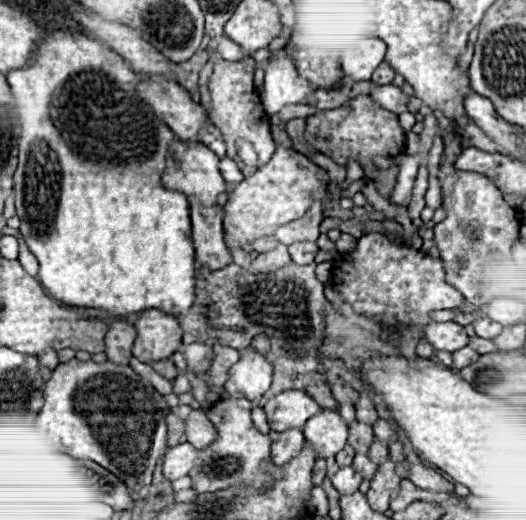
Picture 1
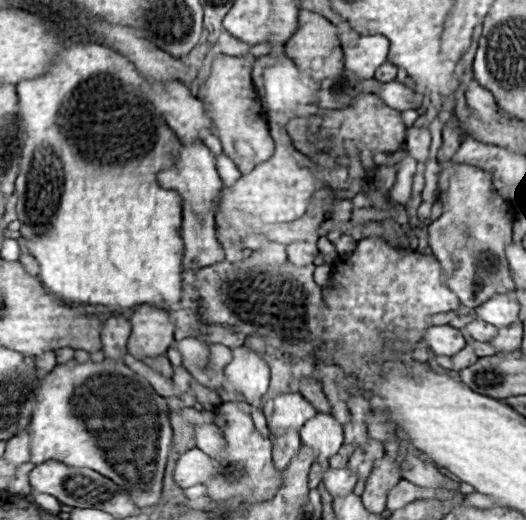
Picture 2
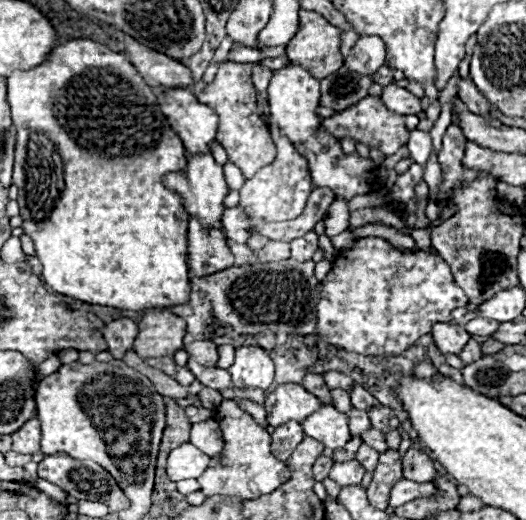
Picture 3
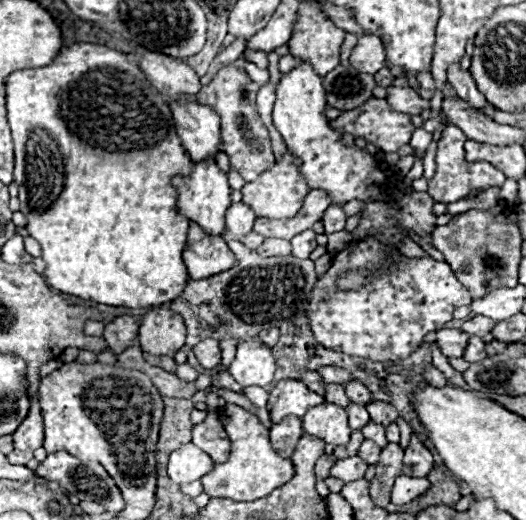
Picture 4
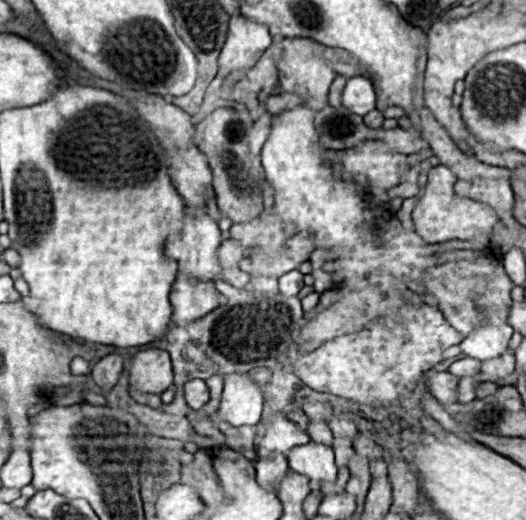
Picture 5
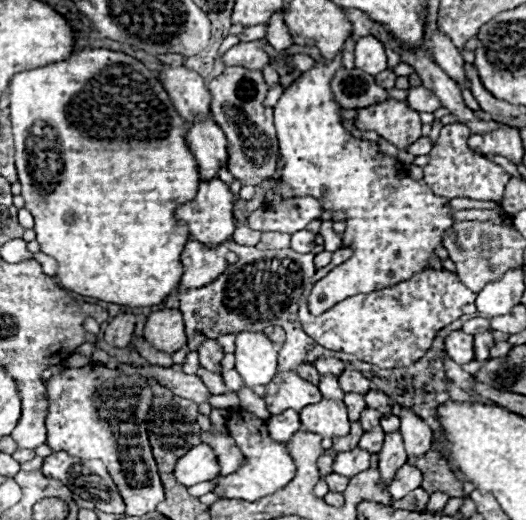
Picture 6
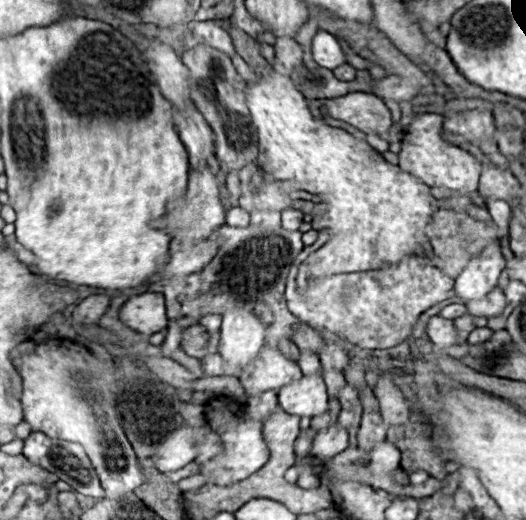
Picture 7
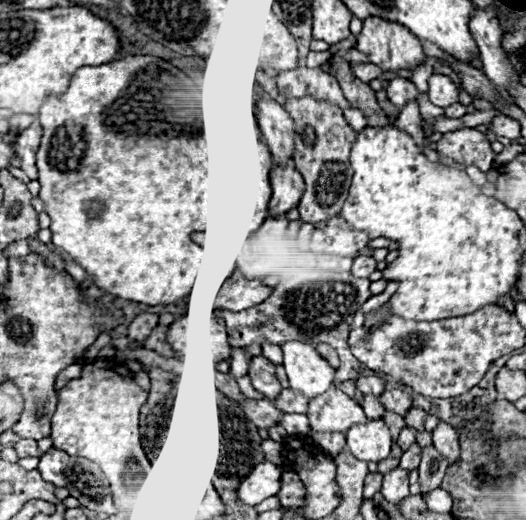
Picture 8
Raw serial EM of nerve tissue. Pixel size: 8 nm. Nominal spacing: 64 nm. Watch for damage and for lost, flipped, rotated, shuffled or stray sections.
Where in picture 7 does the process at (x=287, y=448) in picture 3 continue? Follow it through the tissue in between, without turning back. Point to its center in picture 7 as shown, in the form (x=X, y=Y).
(x=258, y=406)

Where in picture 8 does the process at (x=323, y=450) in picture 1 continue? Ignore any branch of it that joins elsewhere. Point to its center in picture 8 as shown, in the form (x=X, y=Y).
(x=373, y=442)

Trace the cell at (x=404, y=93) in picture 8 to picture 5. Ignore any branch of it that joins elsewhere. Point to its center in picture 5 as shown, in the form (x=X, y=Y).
(x=387, y=258)

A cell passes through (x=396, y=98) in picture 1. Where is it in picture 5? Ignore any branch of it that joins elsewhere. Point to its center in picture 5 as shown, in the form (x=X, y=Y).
(x=401, y=141)

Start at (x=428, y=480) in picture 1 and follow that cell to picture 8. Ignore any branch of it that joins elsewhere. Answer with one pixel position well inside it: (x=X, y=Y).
(x=447, y=441)

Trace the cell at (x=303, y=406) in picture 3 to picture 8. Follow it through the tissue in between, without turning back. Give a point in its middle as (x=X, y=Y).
(x=334, y=412)

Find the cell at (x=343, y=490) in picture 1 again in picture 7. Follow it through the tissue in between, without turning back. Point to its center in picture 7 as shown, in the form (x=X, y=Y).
(x=331, y=442)

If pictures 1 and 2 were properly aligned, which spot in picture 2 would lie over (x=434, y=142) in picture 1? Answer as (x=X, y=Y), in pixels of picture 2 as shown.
(x=433, y=137)

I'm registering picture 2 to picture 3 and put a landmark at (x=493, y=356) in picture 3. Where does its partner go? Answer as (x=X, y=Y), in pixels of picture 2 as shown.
(x=491, y=359)

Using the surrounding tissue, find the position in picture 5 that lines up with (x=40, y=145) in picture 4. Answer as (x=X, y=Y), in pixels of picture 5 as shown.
(x=29, y=184)

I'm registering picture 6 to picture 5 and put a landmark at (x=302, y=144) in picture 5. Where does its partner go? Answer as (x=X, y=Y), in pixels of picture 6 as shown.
(x=313, y=104)

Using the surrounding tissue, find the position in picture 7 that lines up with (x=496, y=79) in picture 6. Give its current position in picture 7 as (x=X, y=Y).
(x=471, y=65)

